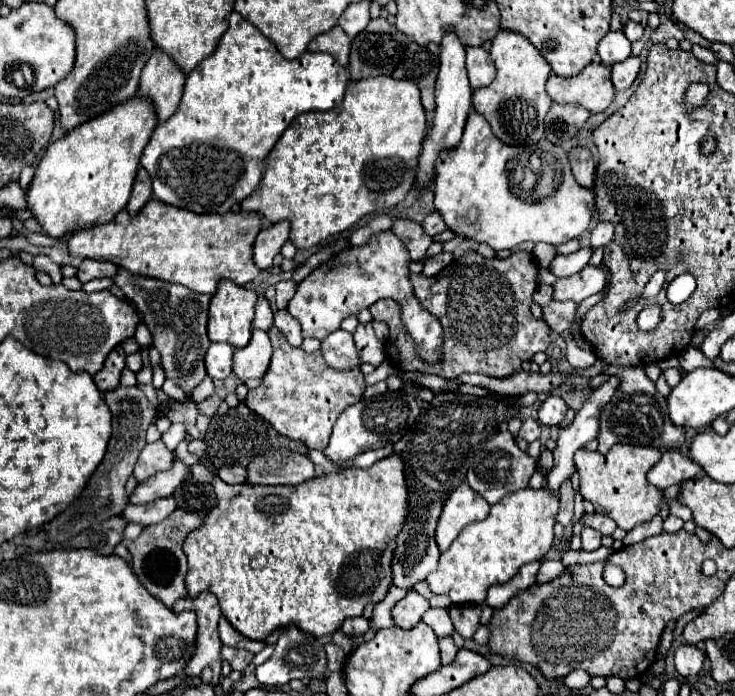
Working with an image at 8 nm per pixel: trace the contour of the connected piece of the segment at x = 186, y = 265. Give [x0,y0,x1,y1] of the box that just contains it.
[68,198,262,294]

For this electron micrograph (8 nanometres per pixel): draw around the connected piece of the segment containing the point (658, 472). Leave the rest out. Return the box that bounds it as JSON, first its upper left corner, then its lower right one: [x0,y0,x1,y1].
[648,450,702,488]

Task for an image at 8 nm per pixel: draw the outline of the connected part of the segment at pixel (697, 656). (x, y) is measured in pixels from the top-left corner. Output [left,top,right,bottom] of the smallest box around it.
[674,644,704,676]

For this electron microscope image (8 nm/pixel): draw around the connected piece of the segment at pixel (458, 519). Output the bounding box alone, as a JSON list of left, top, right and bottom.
[436,482,490,552]

